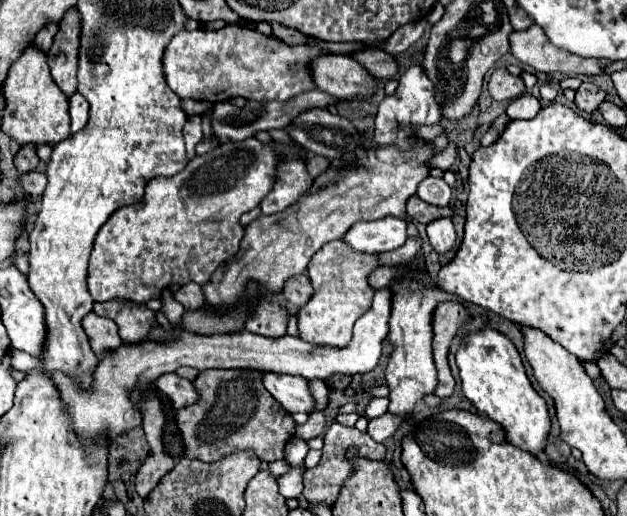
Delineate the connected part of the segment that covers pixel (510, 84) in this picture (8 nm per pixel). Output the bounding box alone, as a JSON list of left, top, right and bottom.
[489,68,525,100]

